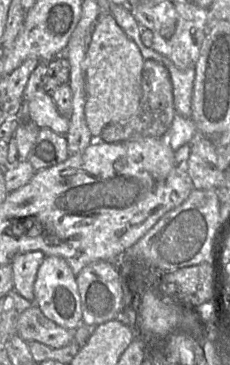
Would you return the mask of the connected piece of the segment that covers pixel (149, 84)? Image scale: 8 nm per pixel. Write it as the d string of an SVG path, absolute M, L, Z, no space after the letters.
M151 59L145 60L142 70L141 99L137 113L134 116L132 116L129 120L107 125L102 130L99 139L94 140L101 140L106 143L118 143L123 141L143 139L146 137L160 138L166 135L167 131L171 126L175 114L176 111L173 102L173 87L168 70L161 63L158 63Z

